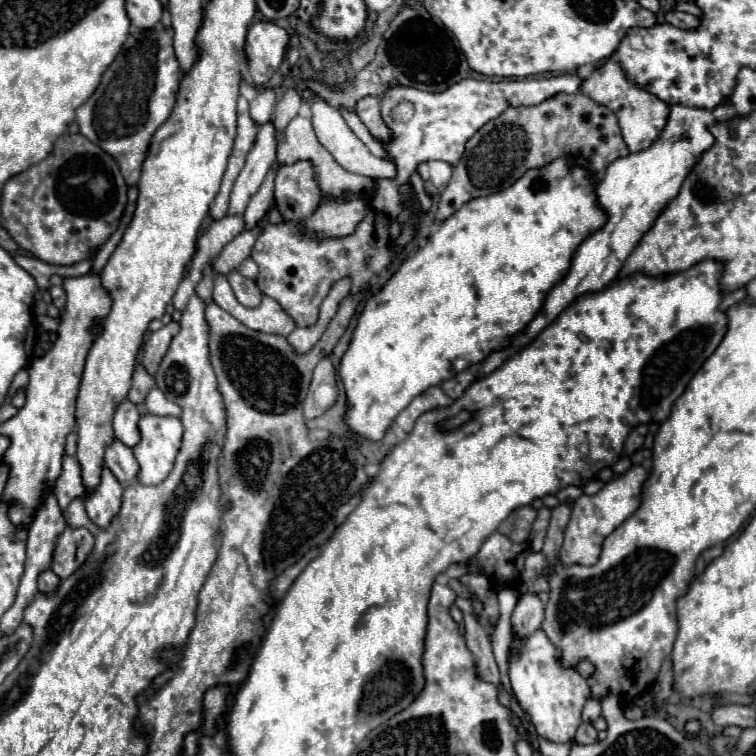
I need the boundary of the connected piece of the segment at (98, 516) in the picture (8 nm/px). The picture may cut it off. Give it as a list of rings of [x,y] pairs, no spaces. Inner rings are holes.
[[[105,467],[101,475],[101,485],[93,491],[87,491],[85,495],[85,511],[89,519],[99,529],[107,529],[113,517],[121,509],[121,497],[123,497],[123,487],[119,485],[119,481],[115,481],[113,473]]]

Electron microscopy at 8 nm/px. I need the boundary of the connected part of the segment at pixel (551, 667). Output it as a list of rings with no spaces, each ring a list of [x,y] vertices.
[[[537,629],[523,645],[509,649],[509,679],[521,709],[531,717],[539,737],[553,743],[569,743],[581,725],[581,711],[591,697],[589,683],[573,667],[561,665],[561,651],[549,641],[543,629]]]

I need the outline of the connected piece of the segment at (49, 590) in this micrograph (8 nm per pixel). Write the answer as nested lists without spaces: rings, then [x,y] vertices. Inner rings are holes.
[[[47,569],[47,571],[43,571],[43,573],[39,575],[39,591],[41,591],[43,595],[53,595],[53,593],[57,591],[59,583],[61,583],[61,579],[59,579],[51,569]]]

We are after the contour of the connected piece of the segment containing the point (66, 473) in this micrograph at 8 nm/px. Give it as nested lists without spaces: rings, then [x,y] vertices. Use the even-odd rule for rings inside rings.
[[[65,455],[63,459],[63,471],[59,481],[55,483],[55,497],[61,509],[65,509],[75,497],[83,495],[83,481],[81,481],[81,465],[75,457]]]

